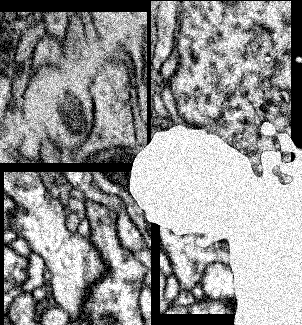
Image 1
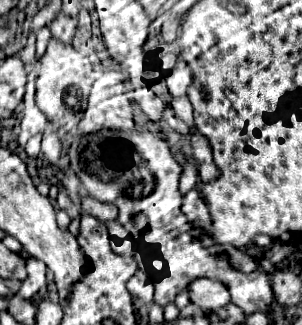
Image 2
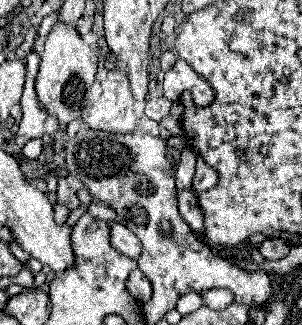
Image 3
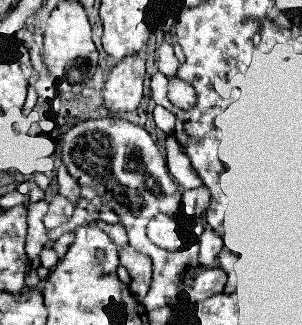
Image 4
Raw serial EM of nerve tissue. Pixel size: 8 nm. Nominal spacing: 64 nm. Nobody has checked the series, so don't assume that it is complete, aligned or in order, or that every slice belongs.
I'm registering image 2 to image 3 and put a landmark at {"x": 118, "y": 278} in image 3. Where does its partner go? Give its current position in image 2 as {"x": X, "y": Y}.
{"x": 117, "y": 280}

